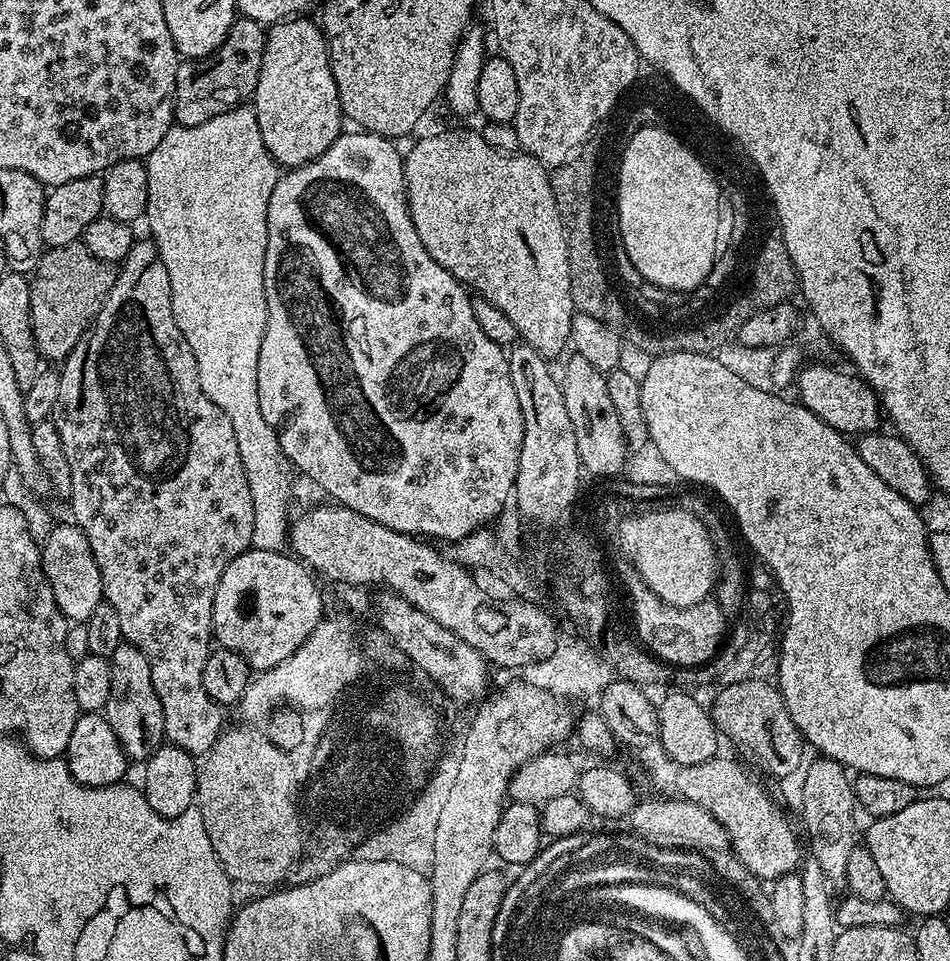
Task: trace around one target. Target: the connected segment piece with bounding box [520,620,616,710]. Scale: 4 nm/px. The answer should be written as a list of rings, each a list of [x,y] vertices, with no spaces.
[[[568,620],[560,622],[556,632],[556,651],[550,657],[522,668],[521,681],[530,686],[545,689],[558,698],[576,698],[584,702],[587,709],[599,707],[606,686],[616,678],[615,671],[609,663],[601,659],[599,653],[584,640],[582,634]]]

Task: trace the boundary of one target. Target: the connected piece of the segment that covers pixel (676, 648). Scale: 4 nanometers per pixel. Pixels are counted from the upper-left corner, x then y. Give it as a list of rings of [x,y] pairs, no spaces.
[[[629,574],[624,580],[628,600],[632,603],[632,620],[636,623],[635,639],[647,648],[657,661],[677,668],[695,668],[705,665],[720,651],[726,639],[724,612],[712,598],[701,604],[679,608],[670,606],[644,585],[644,580]]]

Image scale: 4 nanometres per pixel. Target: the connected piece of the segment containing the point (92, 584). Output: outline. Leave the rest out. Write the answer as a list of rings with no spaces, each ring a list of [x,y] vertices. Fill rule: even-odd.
[[[57,523],[53,527],[50,538],[46,538],[40,549],[40,561],[54,590],[54,602],[58,602],[58,610],[62,610],[64,619],[69,622],[83,622],[90,618],[90,614],[94,614],[94,606],[104,600],[102,578],[98,574],[90,542],[86,542],[86,534],[82,534],[75,523],[67,523]]]

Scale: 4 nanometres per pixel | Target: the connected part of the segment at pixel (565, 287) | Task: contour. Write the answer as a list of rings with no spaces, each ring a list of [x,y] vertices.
[[[479,131],[473,132],[440,132],[437,136],[424,136],[404,156],[404,189],[408,195],[408,209],[410,218],[414,222],[414,230],[418,230],[418,238],[422,238],[422,246],[442,266],[451,272],[455,280],[467,286],[479,299],[486,302],[494,302],[510,322],[514,322],[514,330],[518,330],[520,340],[528,344],[538,354],[545,358],[553,358],[563,348],[569,347],[572,338],[572,318],[574,309],[572,295],[570,294],[570,258],[568,257],[568,236],[564,229],[557,223],[556,210],[553,208],[549,191],[552,188],[549,169],[545,168],[527,154],[509,154],[494,150],[494,146],[486,146],[486,142],[480,137]]]

